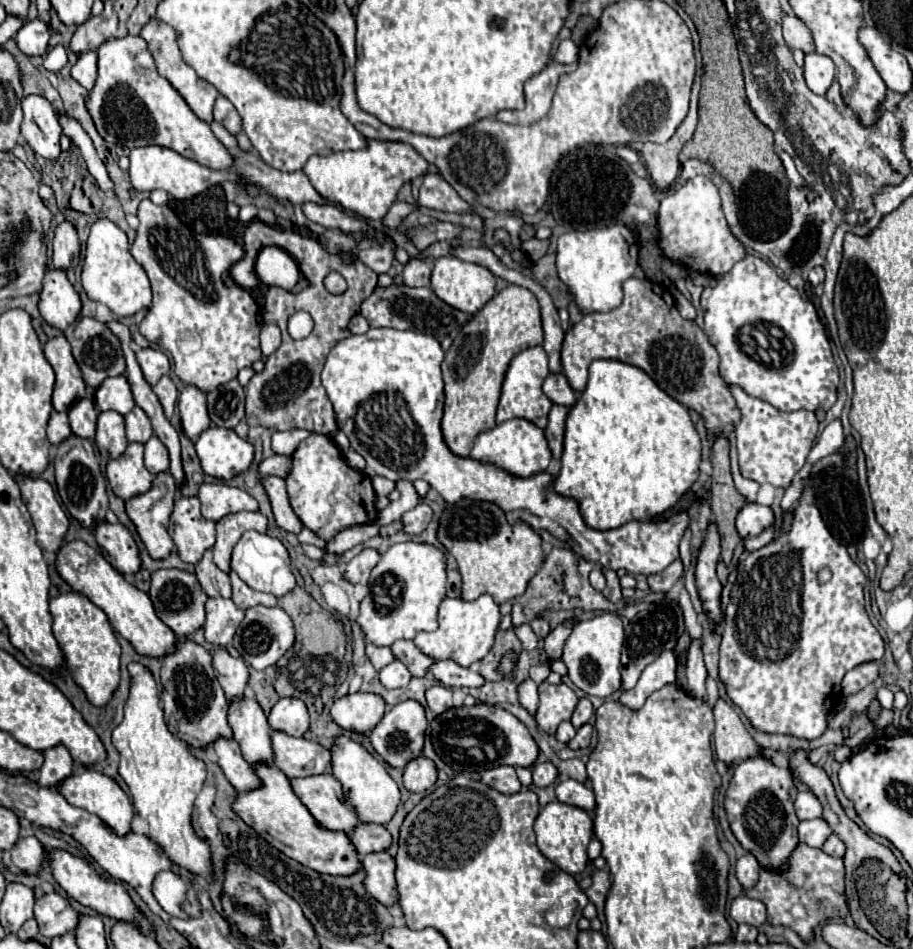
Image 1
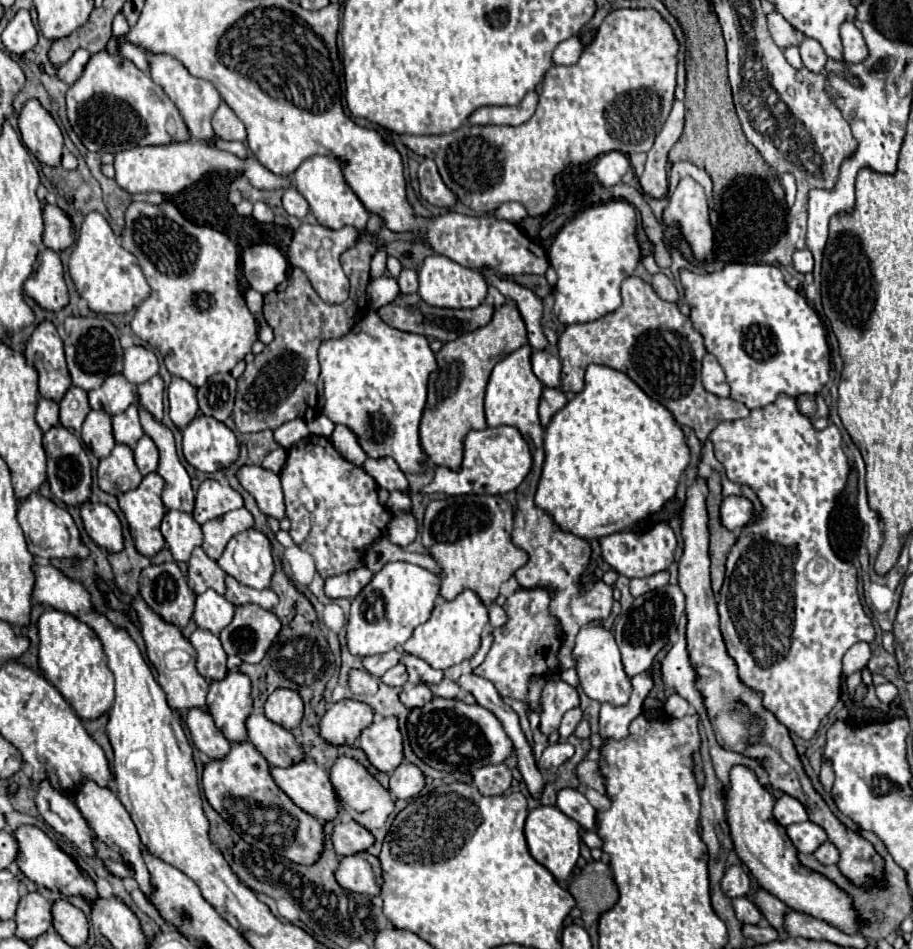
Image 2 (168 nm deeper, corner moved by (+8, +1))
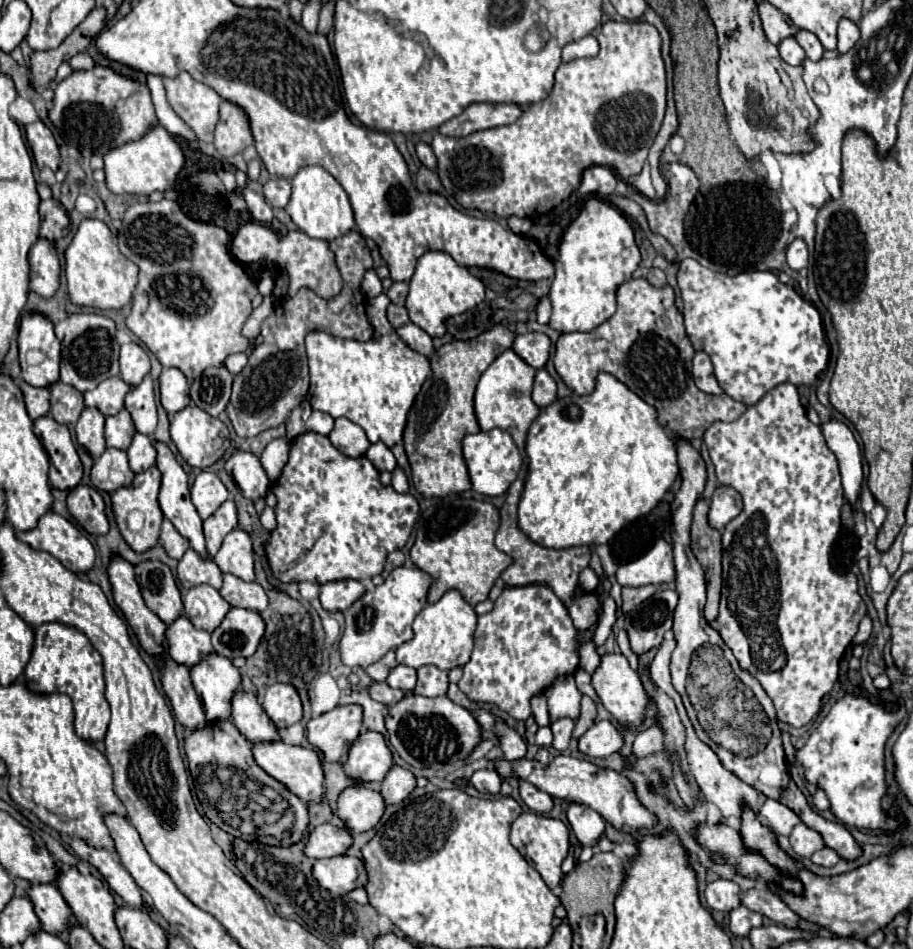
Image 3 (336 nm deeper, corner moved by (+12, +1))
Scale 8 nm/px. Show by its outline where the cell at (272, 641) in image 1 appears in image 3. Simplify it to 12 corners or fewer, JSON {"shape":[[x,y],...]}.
{"shape":[[230,608],[212,632],[230,660],[256,652],[266,624],[258,612]]}

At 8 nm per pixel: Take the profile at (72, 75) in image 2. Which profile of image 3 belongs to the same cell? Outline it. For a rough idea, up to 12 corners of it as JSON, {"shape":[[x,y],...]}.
{"shape":[[88,52],[68,60],[72,70],[90,70],[94,60]]}

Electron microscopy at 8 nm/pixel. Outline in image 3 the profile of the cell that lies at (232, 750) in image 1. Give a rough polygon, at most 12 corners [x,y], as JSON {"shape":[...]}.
{"shape":[[166,658],[160,674],[176,720],[186,730],[208,726],[190,670]]}

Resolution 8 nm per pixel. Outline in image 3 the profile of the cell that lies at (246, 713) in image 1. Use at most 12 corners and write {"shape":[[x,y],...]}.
{"shape":[[212,652],[190,670],[206,720],[230,720],[240,670]]}

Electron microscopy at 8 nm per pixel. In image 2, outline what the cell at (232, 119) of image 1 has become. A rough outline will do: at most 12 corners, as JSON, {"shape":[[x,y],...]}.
{"shape":[[226,102],[214,112],[212,128],[222,140],[246,140],[244,124]]}

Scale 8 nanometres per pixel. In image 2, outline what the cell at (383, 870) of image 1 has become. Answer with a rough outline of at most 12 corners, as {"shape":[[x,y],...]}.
{"shape":[[368,852],[340,860],[342,888],[378,896],[380,860]]}

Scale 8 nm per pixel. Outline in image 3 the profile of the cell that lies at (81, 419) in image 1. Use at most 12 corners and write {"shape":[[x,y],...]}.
{"shape":[[50,386],[50,416],[72,426],[84,410],[82,392]]}

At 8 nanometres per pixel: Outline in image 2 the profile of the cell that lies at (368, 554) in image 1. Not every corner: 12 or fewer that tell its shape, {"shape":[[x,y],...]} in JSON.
{"shape":[[364,566],[328,578],[324,592],[332,600],[352,598],[370,580]]}

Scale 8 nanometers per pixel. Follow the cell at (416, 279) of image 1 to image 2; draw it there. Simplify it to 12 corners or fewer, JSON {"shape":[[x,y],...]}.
{"shape":[[402,270],[398,284],[402,294],[418,290],[418,274]]}

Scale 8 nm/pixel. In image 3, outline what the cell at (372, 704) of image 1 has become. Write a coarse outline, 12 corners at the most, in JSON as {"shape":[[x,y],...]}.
{"shape":[[336,706],[308,722],[328,762],[346,758],[362,706]]}

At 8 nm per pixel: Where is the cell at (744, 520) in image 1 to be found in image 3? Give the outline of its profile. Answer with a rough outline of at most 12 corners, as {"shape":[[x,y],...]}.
{"shape":[[720,486],[708,522],[722,530],[742,512],[742,496]]}

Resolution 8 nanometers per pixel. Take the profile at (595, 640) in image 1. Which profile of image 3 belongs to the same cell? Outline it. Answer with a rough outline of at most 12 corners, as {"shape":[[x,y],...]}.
{"shape":[[624,654],[600,658],[592,688],[628,728],[650,698]]}

